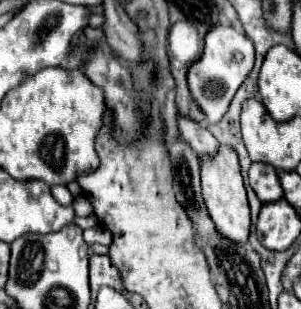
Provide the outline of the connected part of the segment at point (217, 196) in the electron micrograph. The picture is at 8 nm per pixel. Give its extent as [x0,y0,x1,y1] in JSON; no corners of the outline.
[200,146,250,242]

